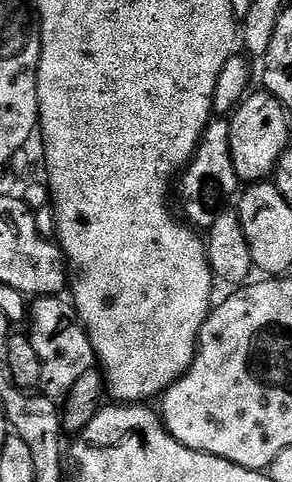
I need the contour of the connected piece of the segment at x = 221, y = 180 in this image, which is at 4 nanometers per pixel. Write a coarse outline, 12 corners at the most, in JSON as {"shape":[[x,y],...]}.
{"shape":[[212,119],[177,180],[182,219],[211,228],[240,191],[231,121]]}

